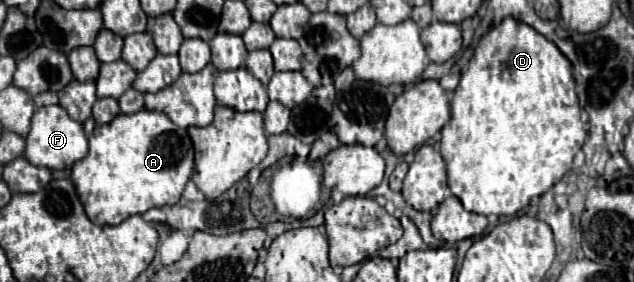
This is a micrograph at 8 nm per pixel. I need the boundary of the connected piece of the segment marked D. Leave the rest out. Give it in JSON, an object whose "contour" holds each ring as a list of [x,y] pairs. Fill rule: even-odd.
{"contour":[[[503,19],[503,23],[499,27],[493,27],[487,35],[481,37],[467,71],[463,73],[459,87],[455,89],[453,95],[453,103],[451,103],[451,121],[443,127],[441,131],[441,155],[445,161],[447,171],[447,183],[455,197],[459,197],[459,201],[463,203],[463,207],[467,211],[473,213],[481,213],[481,215],[497,215],[504,217],[504,223],[511,221],[513,217],[519,215],[529,215],[535,217],[539,215],[539,196],[547,193],[555,183],[559,183],[563,179],[563,175],[571,169],[574,157],[581,158],[581,149],[588,139],[589,132],[589,113],[583,109],[577,99],[575,93],[575,79],[573,79],[573,67],[569,63],[569,59],[551,43],[547,41],[543,35],[539,35],[533,27],[527,27],[525,23],[515,23],[515,19]]]}

